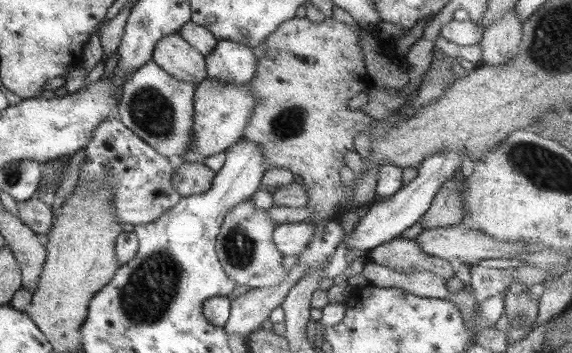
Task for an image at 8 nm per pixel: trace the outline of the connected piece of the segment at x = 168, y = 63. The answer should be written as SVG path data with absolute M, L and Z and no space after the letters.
M178 32L159 39L152 55L151 60L179 80L198 84L208 78L206 56L183 40Z

